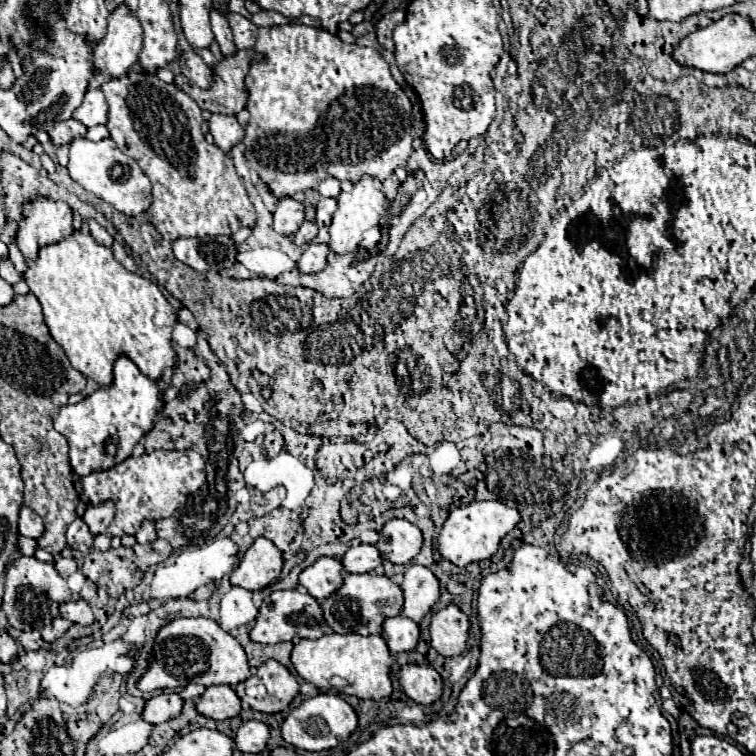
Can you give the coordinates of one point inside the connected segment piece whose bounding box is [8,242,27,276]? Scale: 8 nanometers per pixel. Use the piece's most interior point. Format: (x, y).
(15, 256)

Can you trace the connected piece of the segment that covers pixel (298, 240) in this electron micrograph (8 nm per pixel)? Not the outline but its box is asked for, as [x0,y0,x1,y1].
[293,222,317,246]

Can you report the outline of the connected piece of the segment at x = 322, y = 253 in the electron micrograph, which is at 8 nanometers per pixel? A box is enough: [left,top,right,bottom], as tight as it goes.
[297,244,327,274]

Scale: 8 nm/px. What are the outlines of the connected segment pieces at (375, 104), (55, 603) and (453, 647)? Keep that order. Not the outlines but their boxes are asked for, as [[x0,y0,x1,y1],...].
[[245,24,411,198],[1,556,71,630],[429,604,469,656]]

